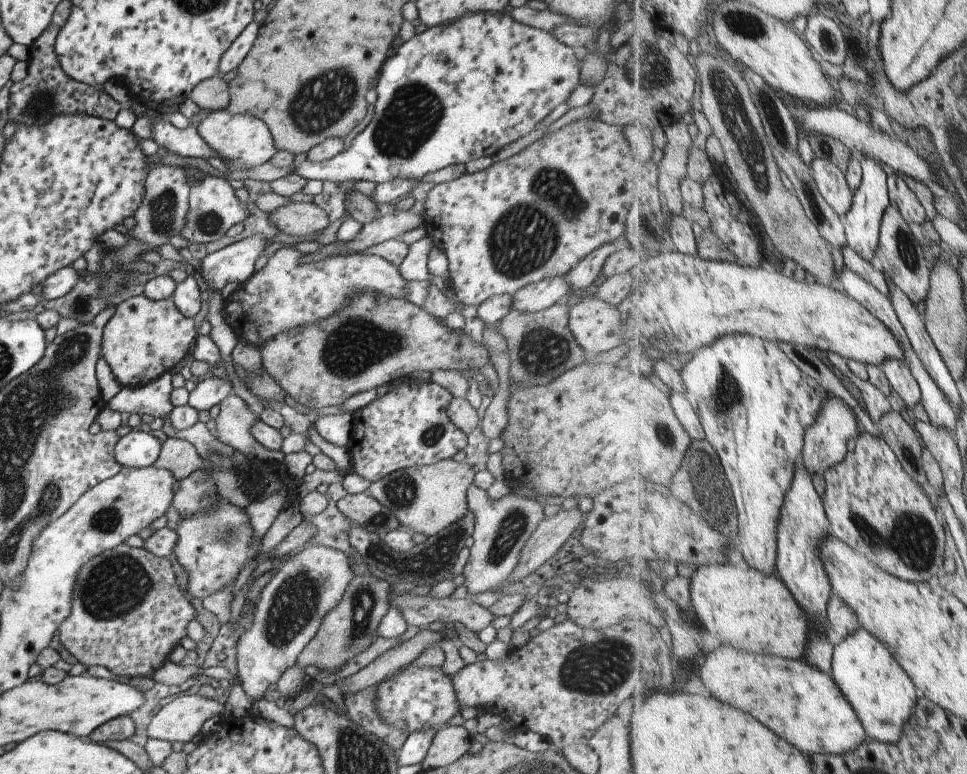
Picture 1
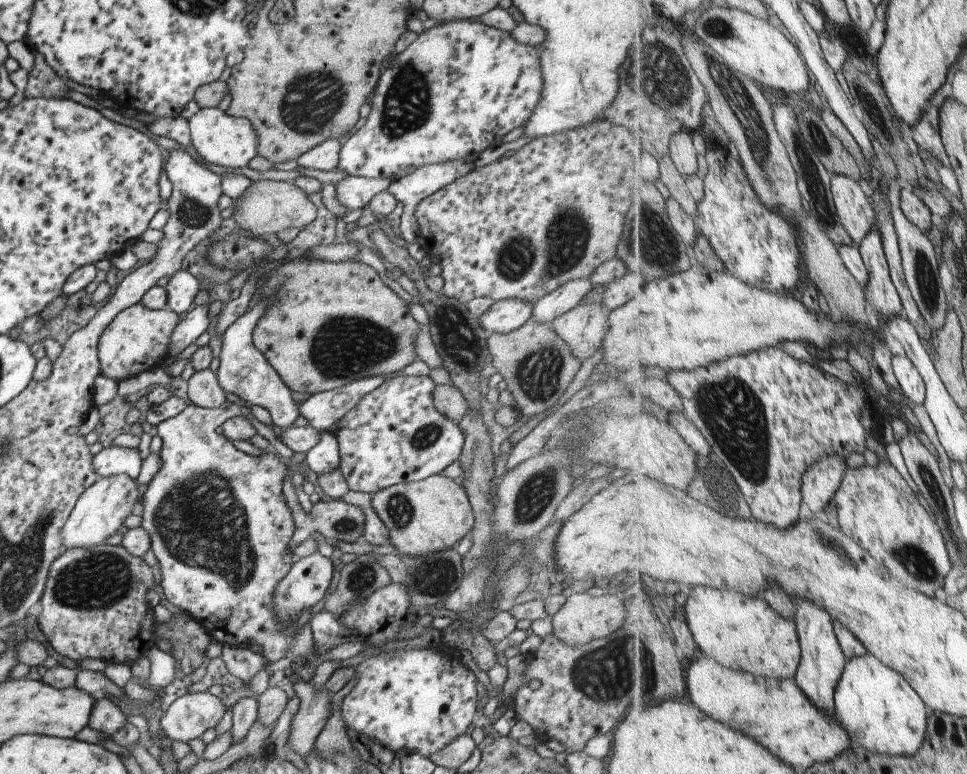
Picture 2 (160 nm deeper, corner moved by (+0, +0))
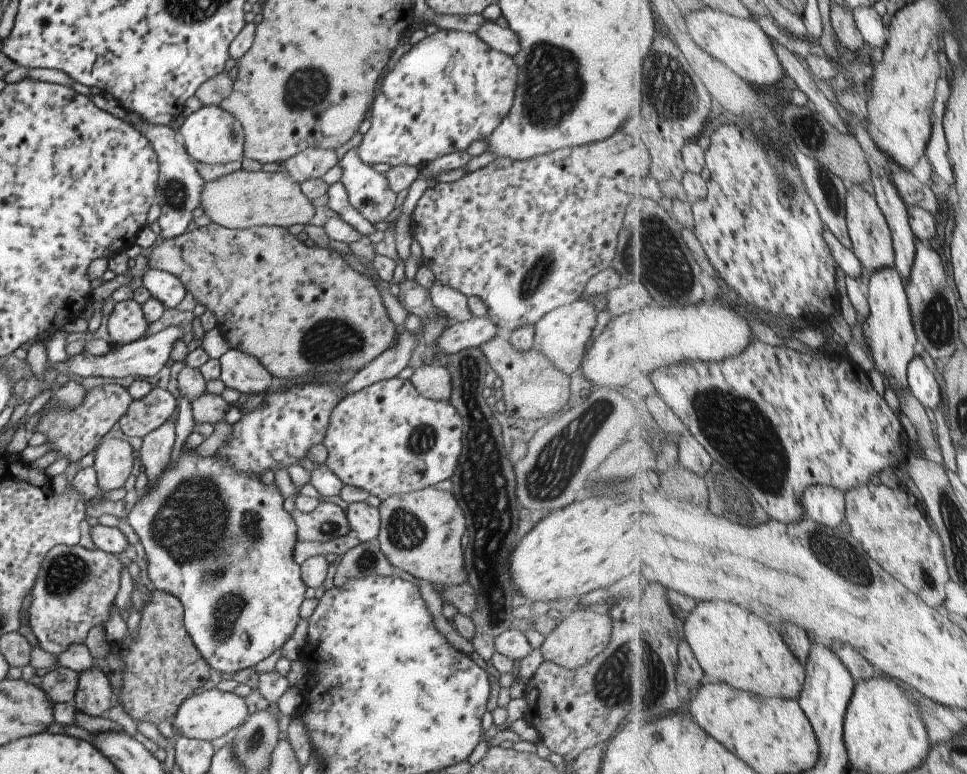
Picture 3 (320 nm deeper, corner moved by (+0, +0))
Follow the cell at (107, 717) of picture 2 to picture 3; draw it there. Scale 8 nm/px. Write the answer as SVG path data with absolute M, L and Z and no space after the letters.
M92 662L87 670L76 672L77 688L73 708L90 717L99 717L112 706L113 692L104 672Z

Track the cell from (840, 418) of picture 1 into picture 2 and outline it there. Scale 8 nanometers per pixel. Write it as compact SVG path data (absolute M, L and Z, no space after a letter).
M829 455L804 474L804 503L815 516L824 517L823 510L834 501L847 467L838 455Z

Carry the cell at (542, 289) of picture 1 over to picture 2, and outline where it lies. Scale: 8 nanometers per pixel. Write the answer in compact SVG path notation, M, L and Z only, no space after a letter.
M516 299L494 302L481 316L476 318L476 323L487 334L511 332L529 320L532 304Z

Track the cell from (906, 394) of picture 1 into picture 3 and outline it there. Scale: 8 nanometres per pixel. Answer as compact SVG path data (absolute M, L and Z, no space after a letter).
M915 357L908 368L910 392L913 393L925 406L934 412L941 406L942 386L936 379L933 369L930 369L924 358Z

